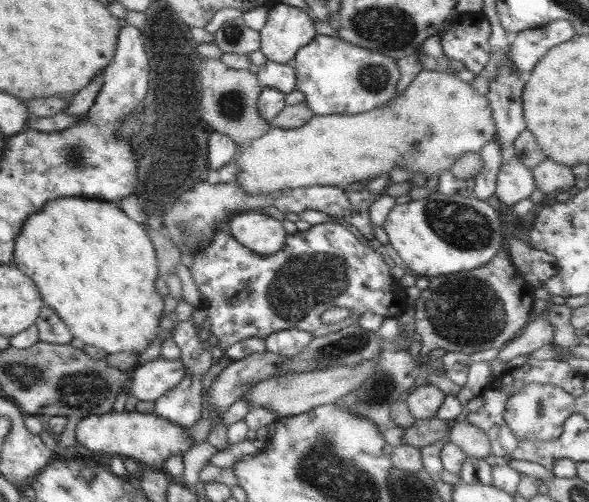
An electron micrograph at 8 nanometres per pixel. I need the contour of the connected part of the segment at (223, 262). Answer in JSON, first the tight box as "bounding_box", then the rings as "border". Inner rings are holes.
{"bounding_box":[189,222,410,350],"border":[[[326,222],[314,224],[308,230],[298,230],[294,234],[290,234],[287,237],[284,246],[272,255],[258,254],[257,252],[246,248],[243,244],[240,244],[240,242],[238,242],[226,230],[216,230],[216,234],[212,237],[212,241],[210,241],[206,247],[202,247],[202,249],[198,249],[198,251],[194,253],[194,256],[192,257],[192,267],[190,267],[189,270],[192,274],[192,278],[194,278],[196,288],[200,290],[200,307],[206,308],[206,312],[208,312],[207,317],[211,324],[210,333],[208,335],[211,335],[216,340],[216,344],[222,350],[226,350],[229,346],[236,343],[236,341],[244,340],[244,337],[266,338],[273,332],[281,330],[298,329],[309,332],[313,337],[324,336],[350,325],[358,325],[362,313],[368,311],[382,315],[383,317],[399,316],[399,314],[402,314],[408,307],[410,307],[410,302],[408,302],[406,293],[402,292],[403,287],[400,286],[398,280],[390,275],[389,268],[390,267],[386,262],[384,262],[383,255],[380,254],[378,250],[375,251],[365,244],[362,244],[362,242],[356,238],[350,230],[340,225],[340,223]],[[332,308],[346,308],[346,310],[350,312],[350,315],[336,323],[324,323],[324,321],[322,321],[322,314],[324,314],[326,310],[332,310]]]}

